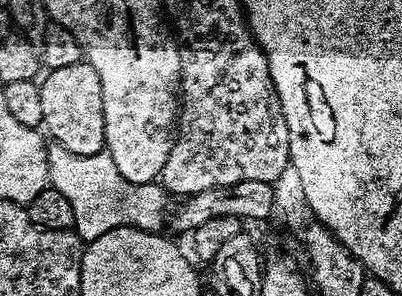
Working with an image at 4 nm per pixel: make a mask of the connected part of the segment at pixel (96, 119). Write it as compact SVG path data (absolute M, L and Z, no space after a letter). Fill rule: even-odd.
M86 60L78 61L73 67L57 67L50 70L42 78L39 90L41 91L42 128L49 134L50 140L59 144L75 155L93 155L104 152L105 149L105 111L103 110L103 92L101 79L97 71L88 65Z

